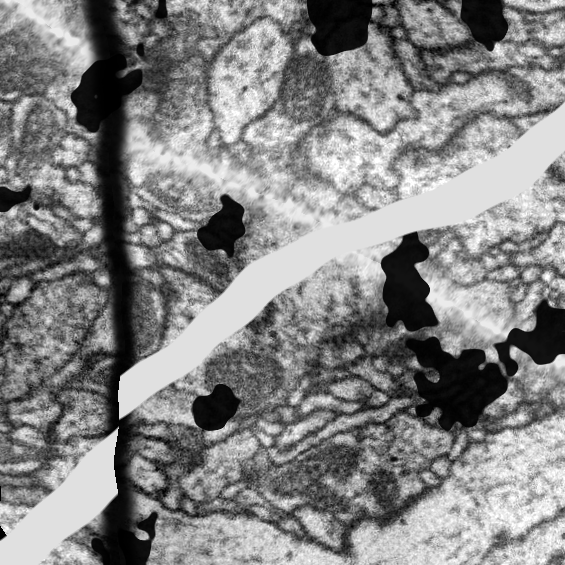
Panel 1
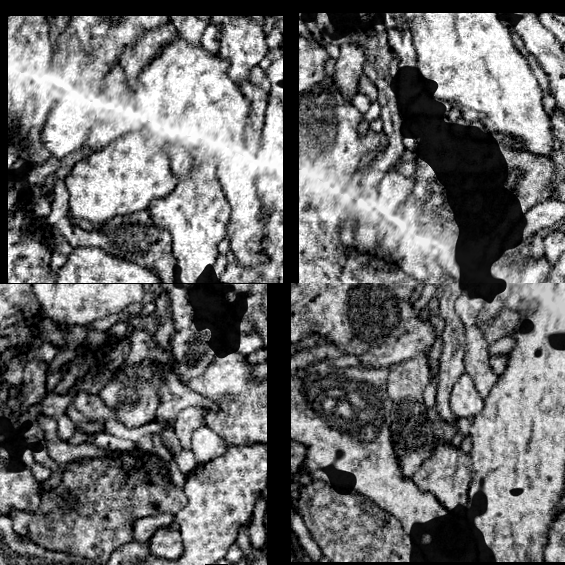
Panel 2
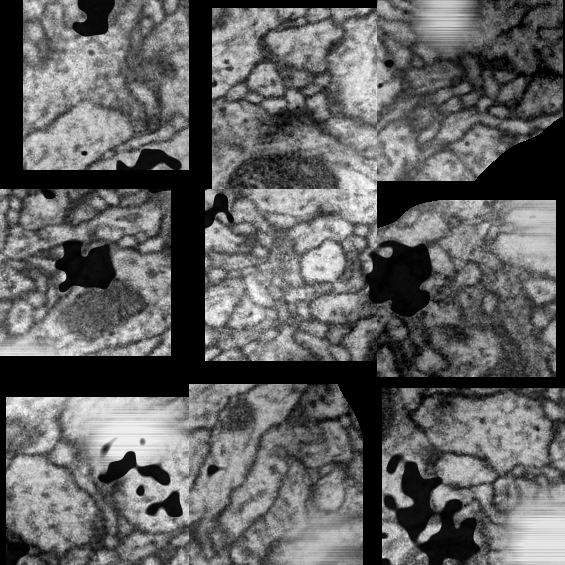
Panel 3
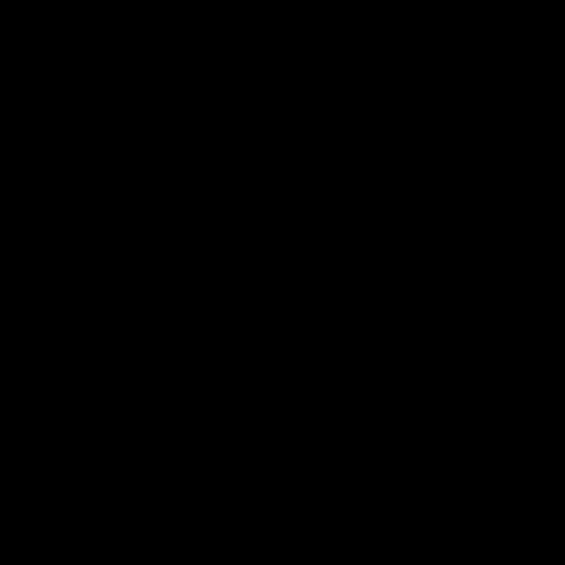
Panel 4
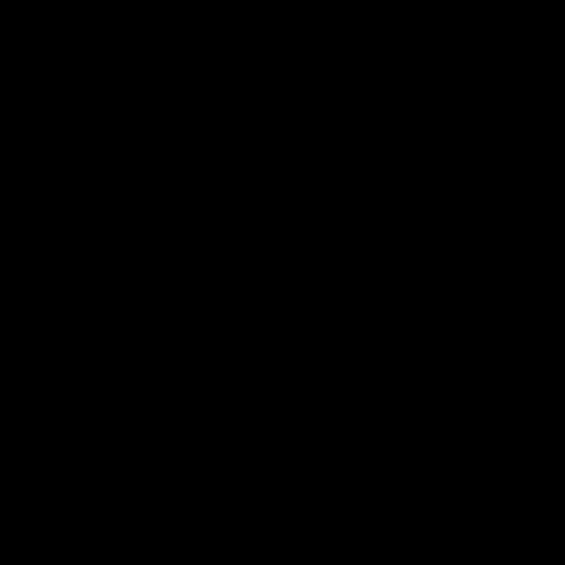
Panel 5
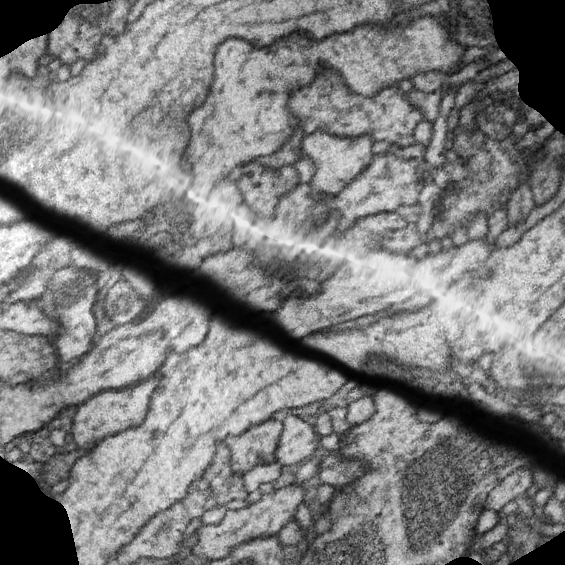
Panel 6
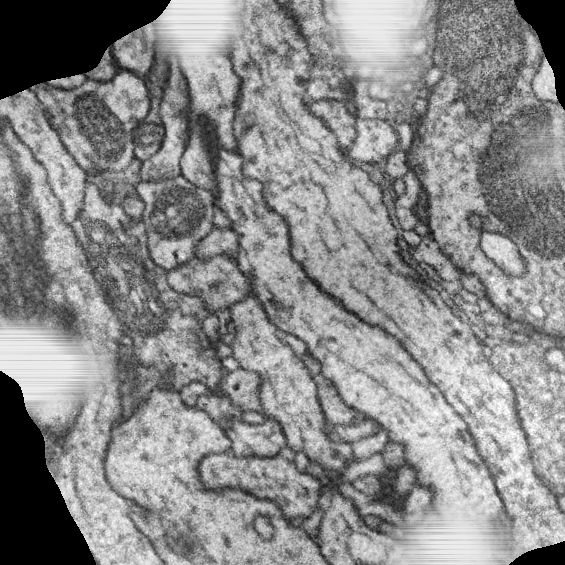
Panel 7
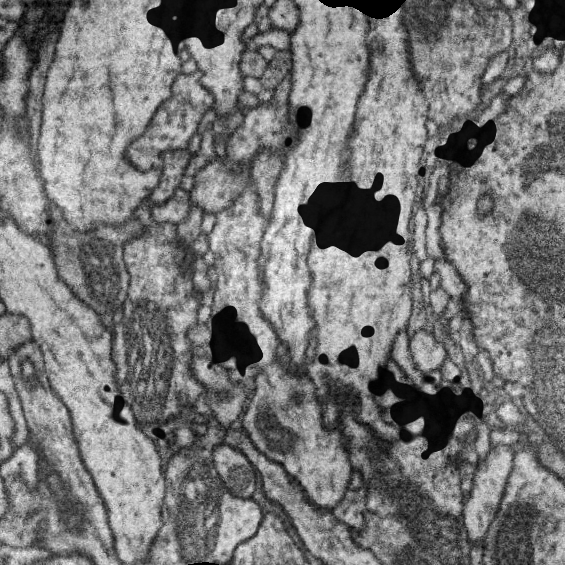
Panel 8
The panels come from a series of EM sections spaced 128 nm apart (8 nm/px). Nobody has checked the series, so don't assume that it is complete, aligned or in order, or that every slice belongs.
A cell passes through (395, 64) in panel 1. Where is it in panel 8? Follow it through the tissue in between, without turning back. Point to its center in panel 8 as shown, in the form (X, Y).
(172, 127)

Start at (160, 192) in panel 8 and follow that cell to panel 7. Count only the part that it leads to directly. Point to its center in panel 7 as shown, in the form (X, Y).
(265, 438)

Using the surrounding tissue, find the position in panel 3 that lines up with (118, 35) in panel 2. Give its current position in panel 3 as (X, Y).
(333, 175)

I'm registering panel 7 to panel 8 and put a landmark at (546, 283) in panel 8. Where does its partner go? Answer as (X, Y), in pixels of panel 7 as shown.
(509, 150)

